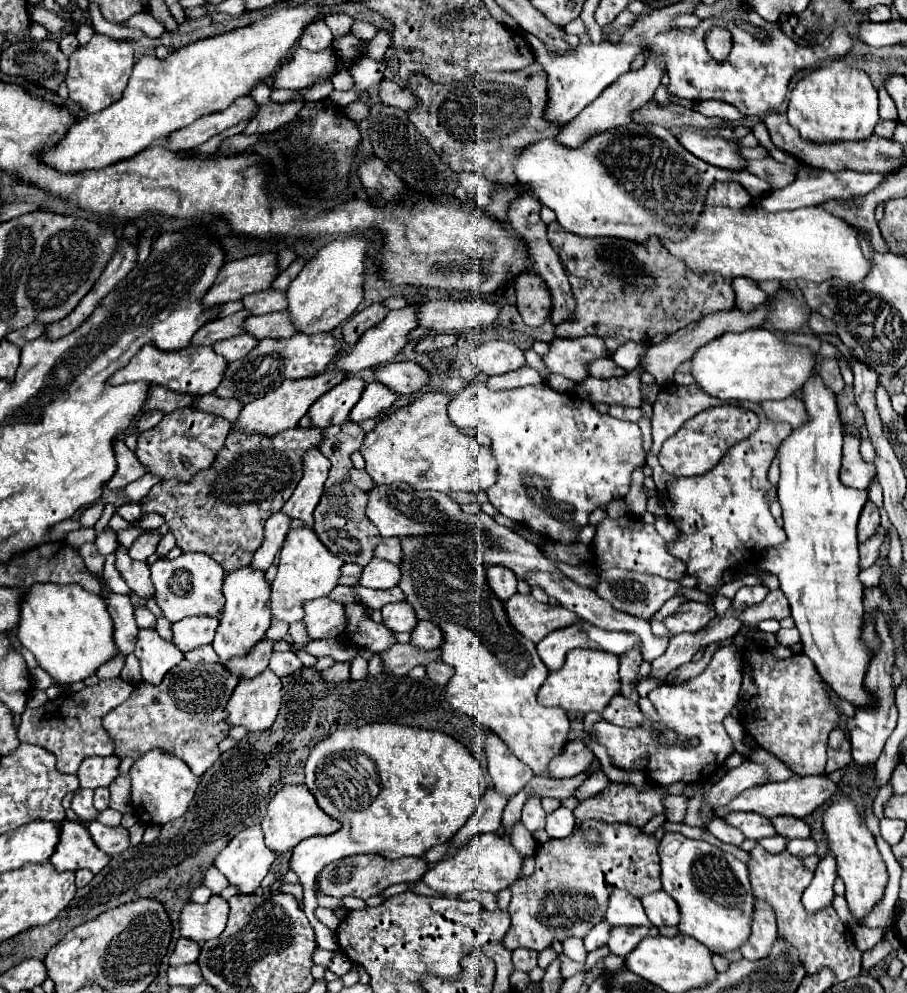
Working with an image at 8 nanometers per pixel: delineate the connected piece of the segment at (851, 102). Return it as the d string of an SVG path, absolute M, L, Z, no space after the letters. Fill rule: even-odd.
M834 58L798 80L792 88L788 120L810 142L864 140L878 122L878 92L866 72L848 66L842 58Z

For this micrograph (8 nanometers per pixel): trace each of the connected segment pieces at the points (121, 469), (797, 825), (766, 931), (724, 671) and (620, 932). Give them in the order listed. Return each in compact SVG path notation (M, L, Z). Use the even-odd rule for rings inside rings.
M116 440L116 442L112 444L112 448L114 448L114 456L116 456L118 468L116 468L116 474L108 480L108 488L110 488L110 490L122 488L122 486L126 486L128 482L134 482L134 480L138 480L140 476L146 474L144 466L140 466L140 462L136 462L134 452L128 450L128 448L124 446L124 442Z
M776 816L772 818L772 824L776 826L778 834L792 840L792 838L810 838L810 828L804 820L794 816Z
M756 898L754 914L752 914L752 932L750 932L750 938L740 948L742 956L752 960L762 958L772 948L772 942L776 938L778 938L776 912L766 900Z
M736 646L720 648L712 658L712 666L706 668L696 678L690 678L682 684L662 684L660 688L648 692L648 698L658 712L658 720L646 718L636 728L624 728L600 720L594 724L596 742L600 742L606 748L612 766L620 770L630 772L634 770L634 762L638 762L640 758L646 760L642 772L646 774L648 780L656 782L662 788L668 788L674 782L698 784L718 766L722 766L724 760L734 752L734 742L724 730L722 722L726 716L730 716L730 710L738 700L740 682L742 682L740 652L736 650ZM656 728L670 728L678 732L682 738L698 738L700 744L696 748L684 748L684 746L664 748L652 738L652 730Z
M612 928L610 938L608 938L608 948L612 954L624 958L648 934L656 936L658 930L656 928Z

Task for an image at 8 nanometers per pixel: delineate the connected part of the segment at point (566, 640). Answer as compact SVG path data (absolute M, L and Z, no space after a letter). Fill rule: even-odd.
M582 620L576 626L566 626L564 630L556 630L548 634L548 638L540 640L536 648L538 648L538 656L548 666L548 670L560 670L566 652L574 648L594 648L594 650L604 650L620 656L624 654L624 650L636 644L638 642L636 638L632 638L632 634L598 630L590 622Z

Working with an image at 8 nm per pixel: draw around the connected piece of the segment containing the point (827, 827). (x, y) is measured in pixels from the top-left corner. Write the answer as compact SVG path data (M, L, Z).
M842 798L834 802L824 812L822 822L824 822L824 834L828 840L828 848L832 850L838 862L838 876L846 884L846 902L850 906L850 912L854 914L856 920L862 920L884 894L884 888L888 882L886 864L876 848L876 840L872 832L866 828L864 818L858 812L858 806L852 802L852 798Z

